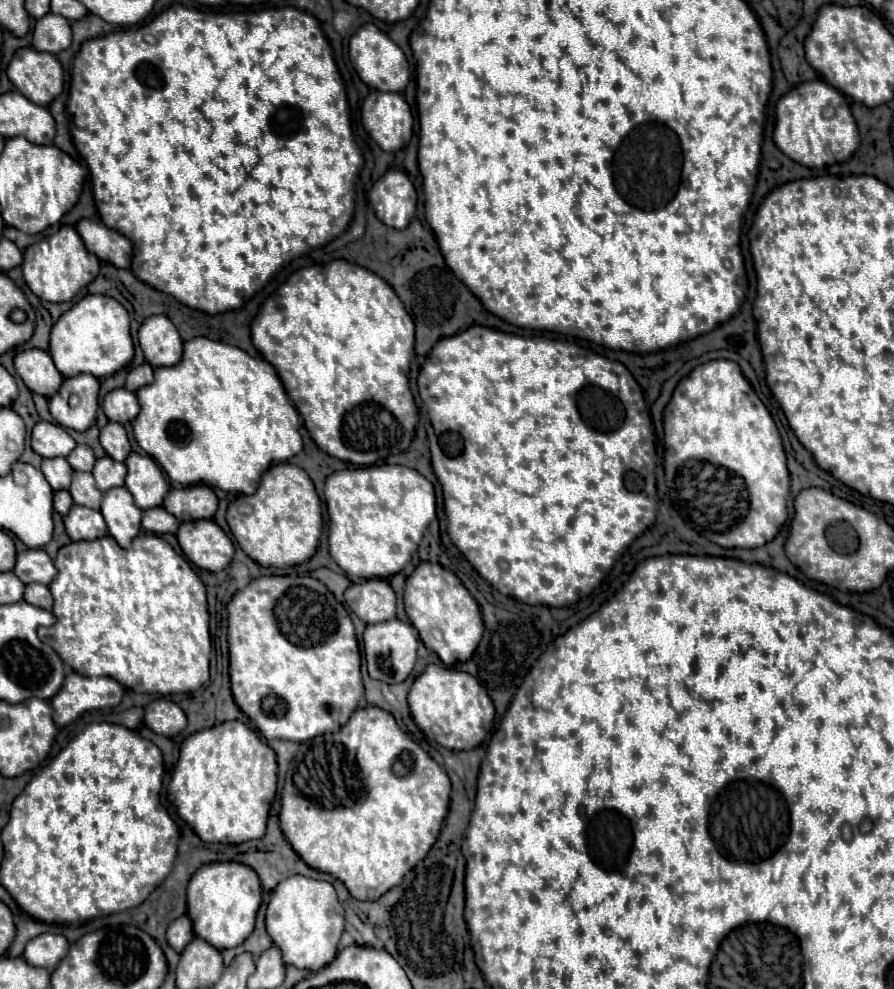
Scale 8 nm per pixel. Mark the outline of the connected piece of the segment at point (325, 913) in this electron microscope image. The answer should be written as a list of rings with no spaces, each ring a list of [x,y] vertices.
[[[291,875],[281,881],[271,893],[271,901],[265,913],[267,935],[281,951],[285,965],[307,971],[319,971],[335,959],[343,925],[343,907],[337,899],[333,885],[303,875]]]

